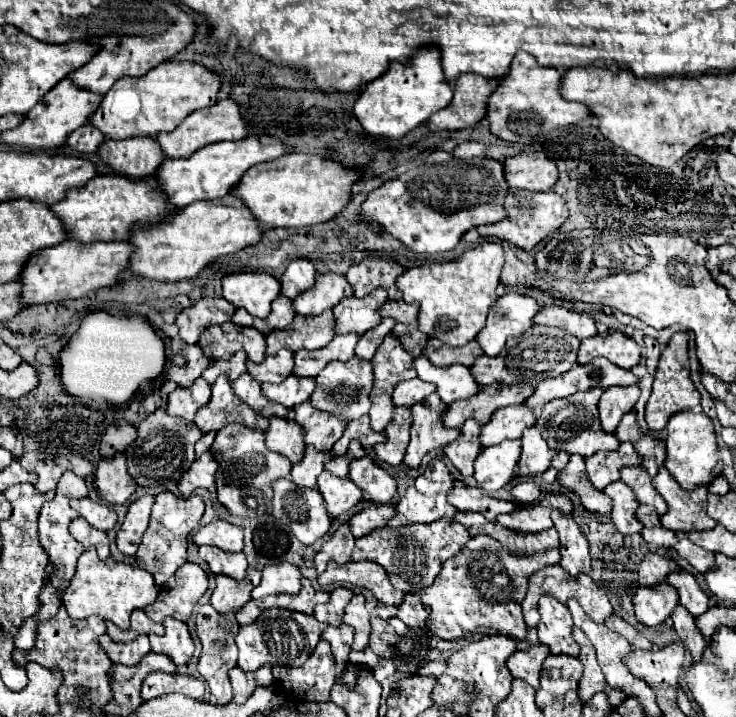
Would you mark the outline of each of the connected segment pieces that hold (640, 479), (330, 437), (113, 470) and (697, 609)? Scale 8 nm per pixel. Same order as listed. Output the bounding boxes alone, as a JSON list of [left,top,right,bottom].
[[620,466,666,516],[292,402,348,452],[94,454,138,504],[666,570,708,618]]

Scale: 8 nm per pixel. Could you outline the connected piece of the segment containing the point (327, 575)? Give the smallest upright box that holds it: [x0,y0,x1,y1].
[318,562,404,606]

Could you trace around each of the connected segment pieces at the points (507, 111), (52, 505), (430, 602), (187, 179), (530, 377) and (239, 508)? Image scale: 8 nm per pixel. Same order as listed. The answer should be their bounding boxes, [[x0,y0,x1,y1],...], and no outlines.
[[486,52,590,144],[14,470,88,652],[418,536,560,640],[158,136,292,208],[470,326,580,386],[210,424,290,518]]

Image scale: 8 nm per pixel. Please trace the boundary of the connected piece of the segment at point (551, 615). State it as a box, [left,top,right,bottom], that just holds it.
[538,594,578,656]

